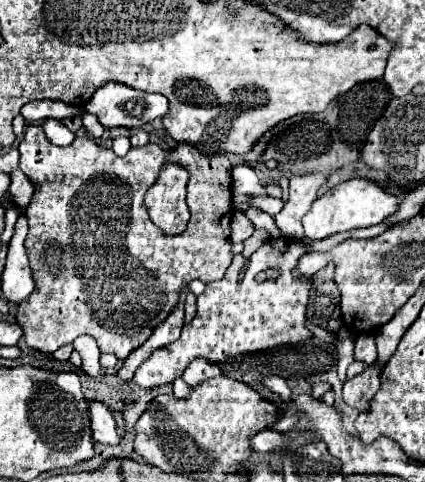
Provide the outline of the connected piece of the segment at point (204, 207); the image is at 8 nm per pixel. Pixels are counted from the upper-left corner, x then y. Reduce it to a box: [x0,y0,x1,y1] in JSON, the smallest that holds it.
[17,125,233,359]

